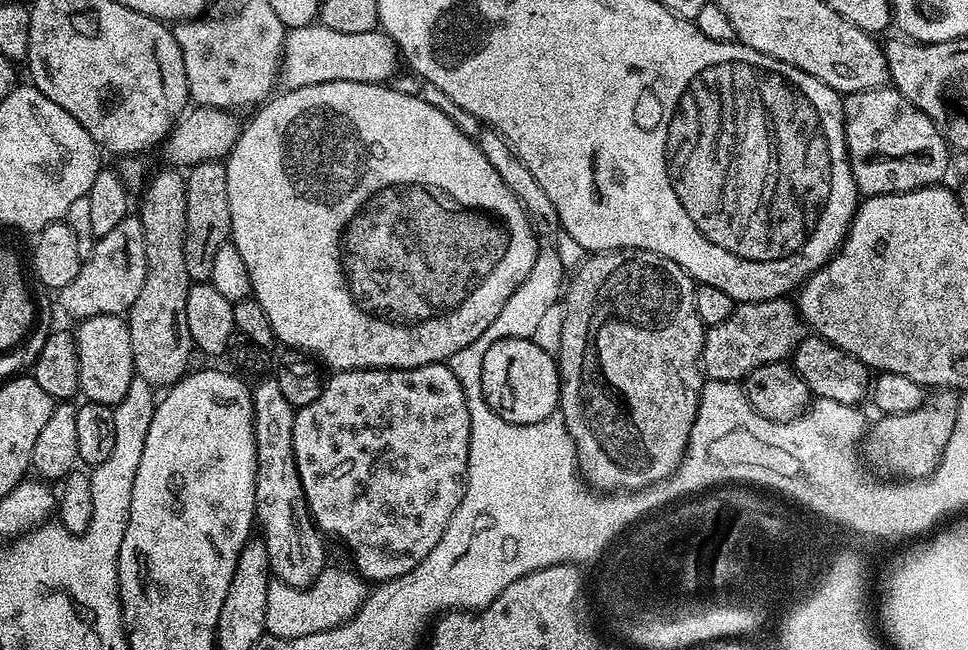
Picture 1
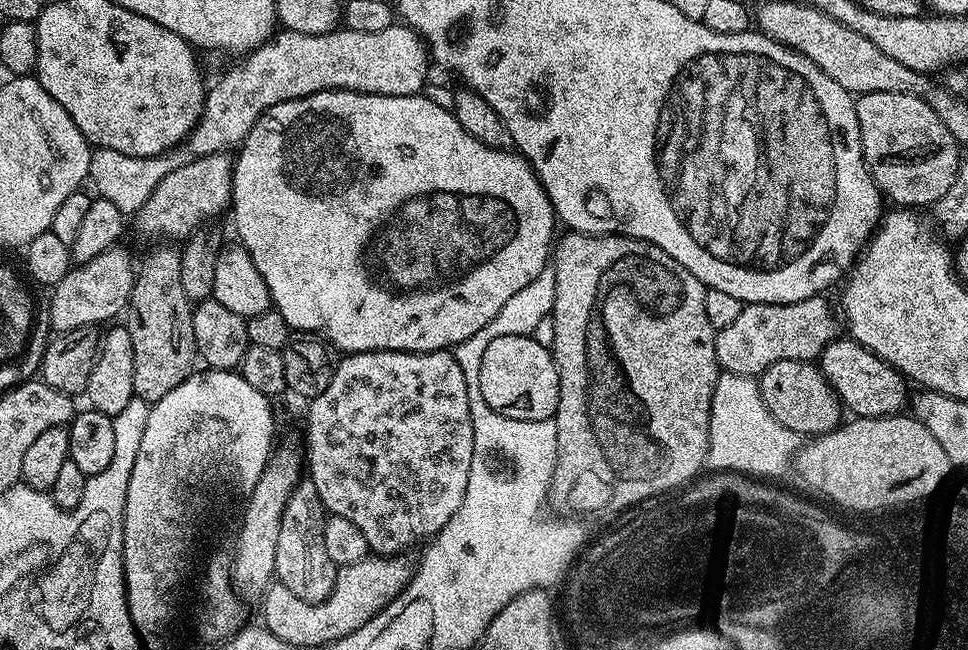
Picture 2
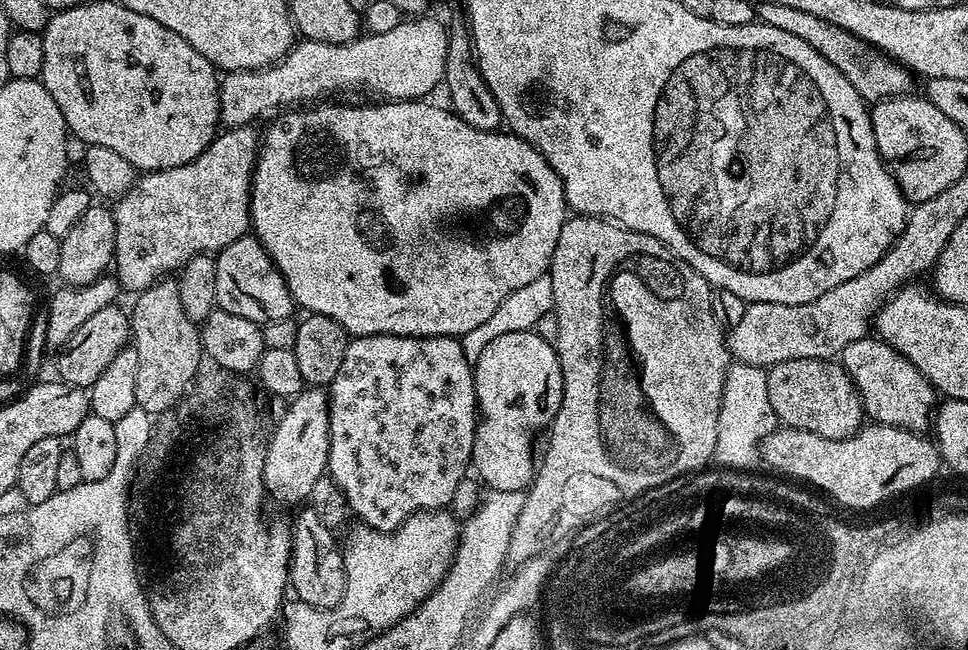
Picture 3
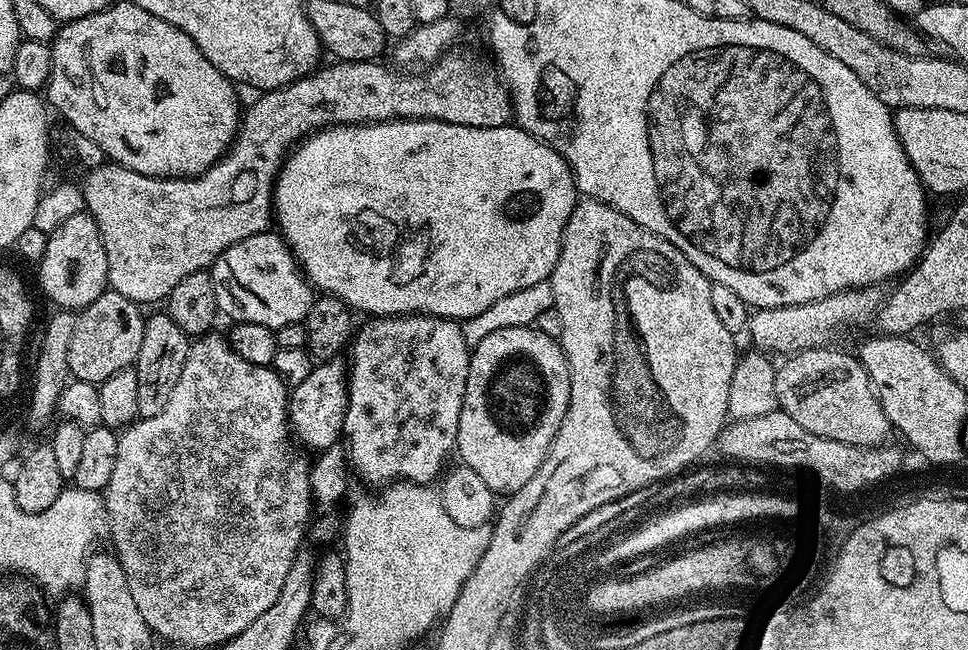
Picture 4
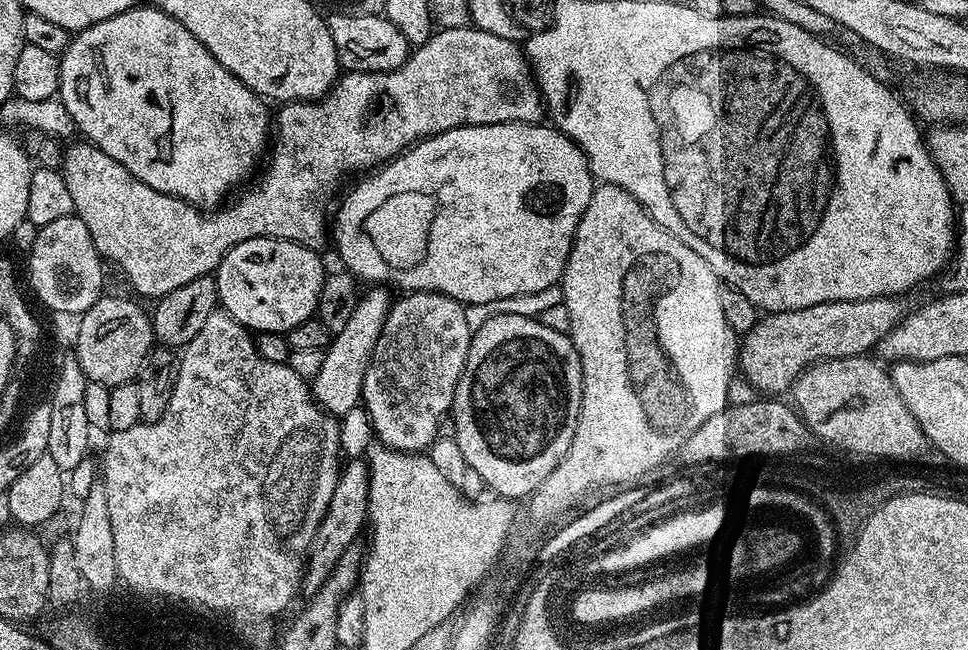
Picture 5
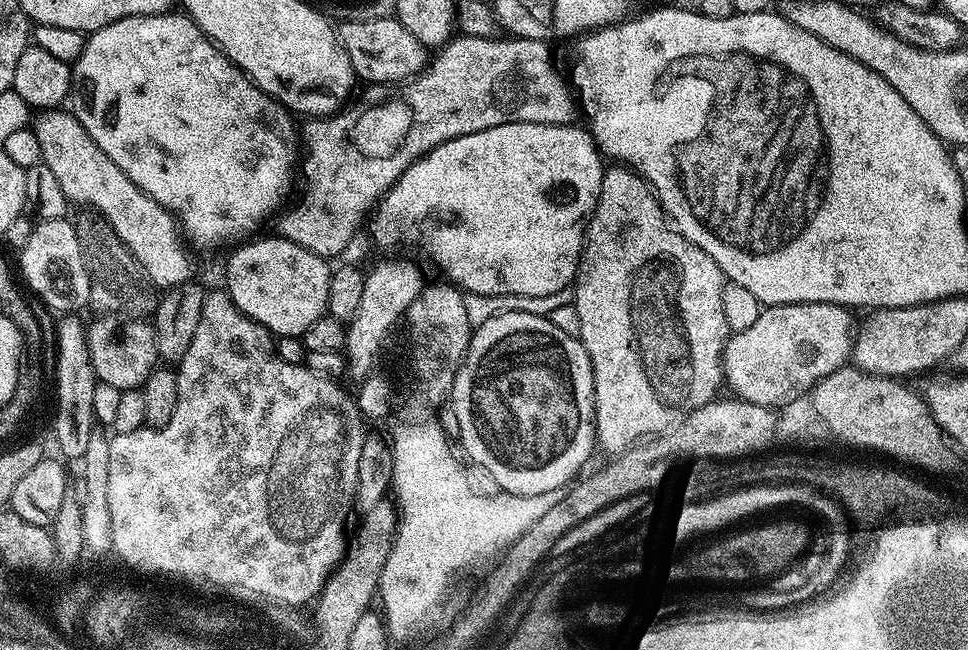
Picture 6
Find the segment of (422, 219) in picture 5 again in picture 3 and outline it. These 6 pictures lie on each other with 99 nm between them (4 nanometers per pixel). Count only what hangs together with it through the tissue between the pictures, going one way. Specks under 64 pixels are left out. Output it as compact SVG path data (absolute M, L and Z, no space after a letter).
M398 100L398 101L395 101L395 102L376 102L376 103L380 103L380 104L368 104L368 105L366 105L366 106L365 106L365 108L359 108L359 106L358 106L358 105L356 105L356 104L320 104L320 103L317 103L317 104L316 104L316 105L315 105L315 106L308 106L308 107L305 107L305 108L308 108L308 109L306 109L306 110L305 110L305 112L296 112L296 111L300 111L300 110L288 110L288 111L285 111L285 112L288 112L288 113L286 113L286 114L285 114L285 116L280 116L280 117L278 117L278 118L277 118L277 120L276 120L276 121L274 121L274 122L273 122L273 124L272 124L272 126L271 126L271 127L270 127L270 128L269 128L269 130L268 130L268 134L267 134L267 132L266 132L266 133L265 133L265 134L264 134L264 135L263 135L263 138L262 138L262 143L261 143L261 145L260 145L260 150L259 150L259 152L257 152L257 154L256 154L256 169L255 169L255 170L253 170L253 171L252 171L252 222L251 222L251 225L250 225L250 228L251 228L251 231L252 231L252 232L253 232L253 233L254 233L254 235L255 235L255 237L256 237L256 239L257 239L257 240L259 240L259 242L260 242L260 245L261 245L261 246L262 246L262 247L264 247L264 248L265 248L265 249L266 249L266 251L267 251L267 252L268 252L268 253L269 253L269 254L270 254L270 258L271 258L271 259L272 259L272 260L273 260L273 262L275 262L275 264L276 264L276 265L277 265L277 266L278 266L278 270L279 270L279 271L280 271L280 273L281 273L281 274L282 274L282 278L283 278L283 279L284 279L284 281L285 281L285 282L286 282L286 286L287 286L287 287L288 287L288 289L289 289L289 290L290 290L290 294L291 294L291 295L292 295L292 298L293 298L293 301L295 301L295 303L296 303L296 304L297 304L297 305L299 305L299 307L300 307L300 304L301 304L301 306L302 306L302 307L304 307L304 308L305 308L305 309L304 309L304 310L303 310L303 311L304 311L304 312L305 312L305 313L308 313L308 314L315 314L315 315L317 315L317 316L329 316L329 317L330 317L330 318L334 318L334 322L338 322L338 323L339 323L339 324L341 324L341 326L342 326L342 327L343 327L343 328L345 328L345 330L347 330L347 331L348 331L348 335L349 335L349 337L352 337L352 338L355 338L355 337L358 337L358 336L455 336L455 337L457 337L457 338L463 338L463 336L465 336L465 335L466 335L466 334L470 334L470 330L475 330L475 329L477 329L477 327L478 327L478 326L482 326L482 322L486 322L486 318L490 318L490 314L494 314L494 310L498 310L498 306L499 306L499 305L500 305L500 304L501 304L501 303L502 303L502 302L506 302L506 298L507 298L507 297L508 297L508 296L509 296L509 295L510 295L510 294L514 294L514 290L519 290L519 289L521 289L521 287L522 287L522 286L526 286L526 285L528 285L528 283L530 283L530 282L534 282L534 278L538 278L538 277L539 277L539 276L542 276L542 275L545 275L545 273L547 273L547 272L548 272L548 271L549 271L549 269L551 269L551 267L552 267L552 255L553 255L553 254L554 254L554 246L558 246L558 234L562 234L562 226L563 226L563 225L564 225L564 222L565 222L565 219L566 219L566 217L567 217L567 216L568 216L568 215L569 215L569 212L570 212L570 209L569 209L569 206L568 206L568 200L567 200L567 198L565 198L565 196L564 196L564 187L563 187L563 186L562 186L562 182L561 182L561 181L560 181L560 179L559 179L559 178L558 178L558 174L557 174L557 173L556 173L556 171L554 171L554 169L552 169L552 167L551 167L551 166L550 166L550 162L546 162L546 158L545 158L545 157L544 157L544 156L543 156L543 155L542 155L542 153L541 153L541 152L539 152L539 151L538 151L538 149L537 149L537 148L535 148L535 147L534 147L534 146L533 146L533 144L527 144L527 143L526 143L526 141L524 141L524 140L523 140L523 139L522 139L522 138L521 138L521 137L520 137L520 136L514 136L514 135L511 135L511 134L509 134L509 133L508 133L508 132L507 132L507 131L504 131L504 130L497 130L497 131L495 131L495 132L483 132L483 131L482 131L482 130L478 130L478 129L477 129L477 128L475 128L475 127L474 127L474 126L470 126L470 125L469 125L469 124L467 124L467 123L466 123L466 122L462 122L462 118L458 118L458 117L457 117L457 116L456 116L456 113L455 113L455 112L453 112L453 111L451 111L451 110L449 110L449 109L448 109L448 108L447 108L447 107L444 107L444 108L445 108L445 109L444 109L444 108L439 108L439 106L438 106L438 105L436 105L436 104L428 104L428 103L432 103L432 102L425 102L425 101L424 101L424 100Z

